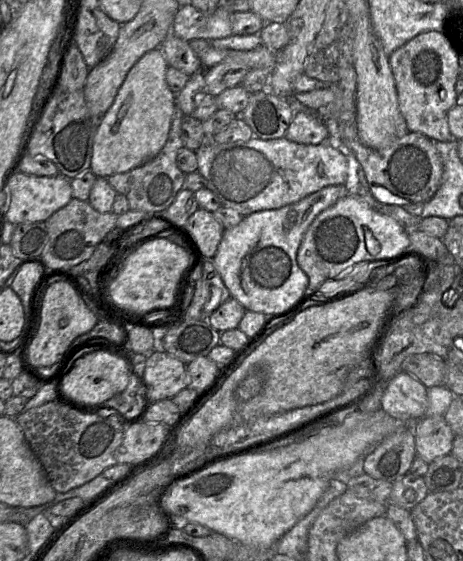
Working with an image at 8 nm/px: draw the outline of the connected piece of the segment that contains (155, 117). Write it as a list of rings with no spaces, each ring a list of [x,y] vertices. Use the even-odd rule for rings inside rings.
[[[155,48],[145,53],[129,70],[94,136],[90,169],[96,177],[108,178],[142,166],[157,156],[163,148],[175,111],[175,94],[166,82],[168,67],[161,49]]]

